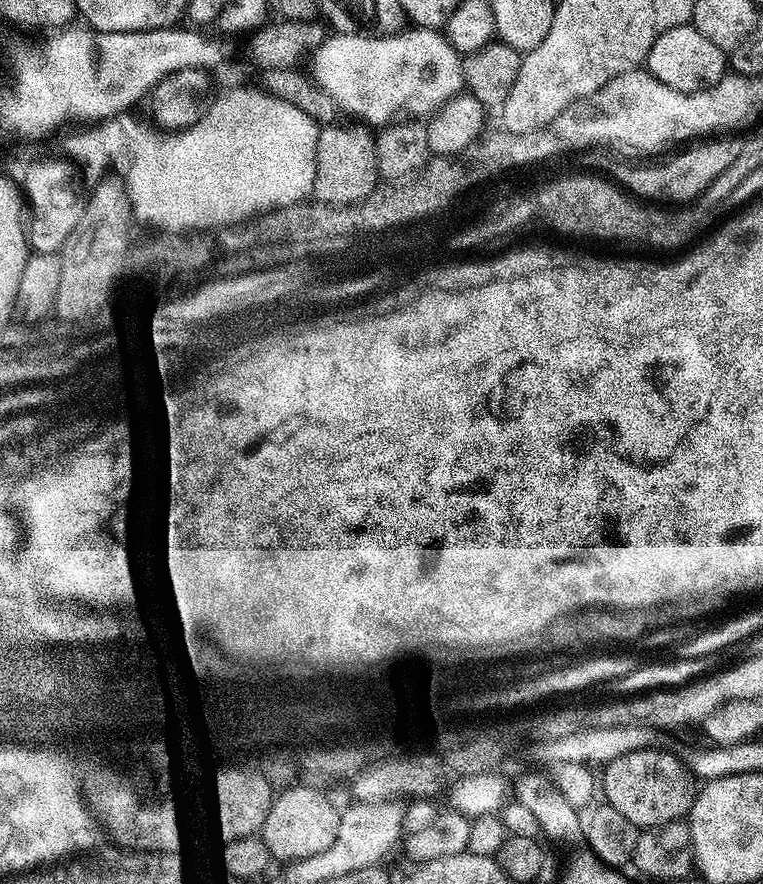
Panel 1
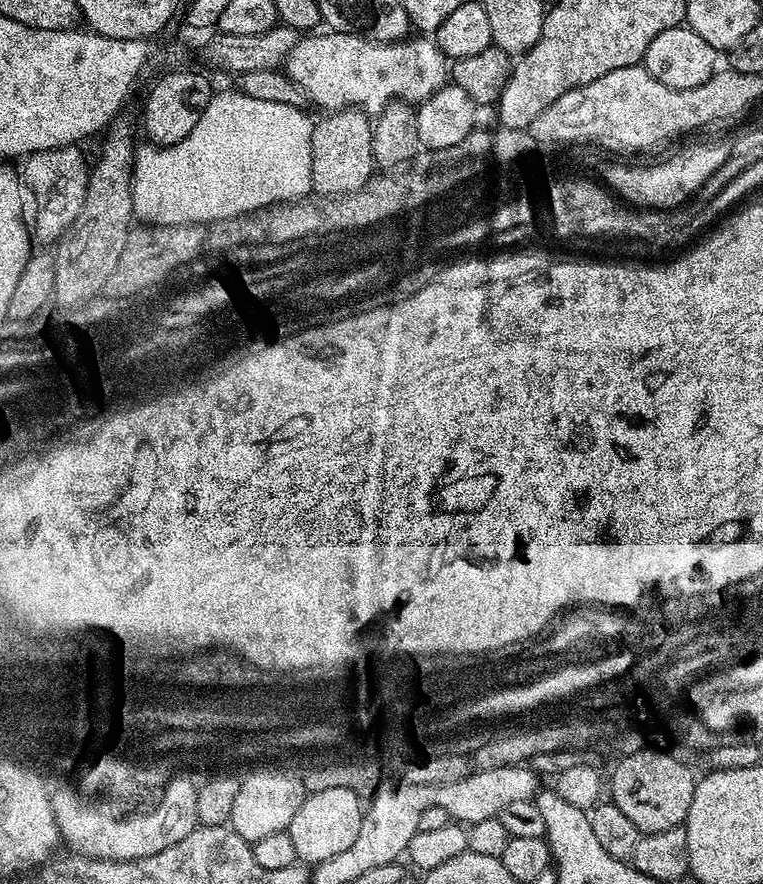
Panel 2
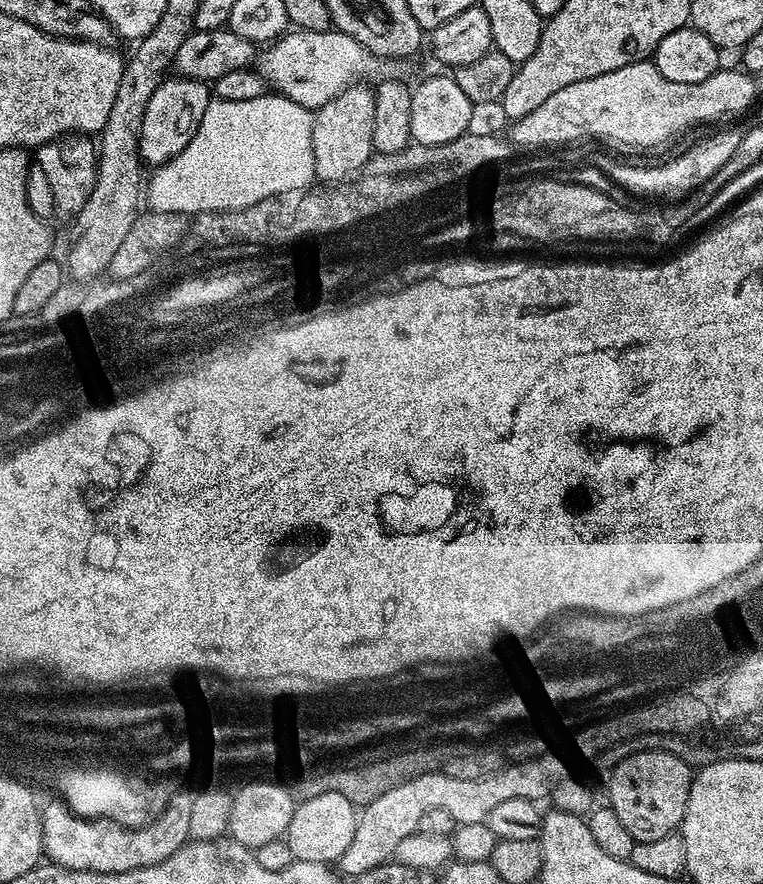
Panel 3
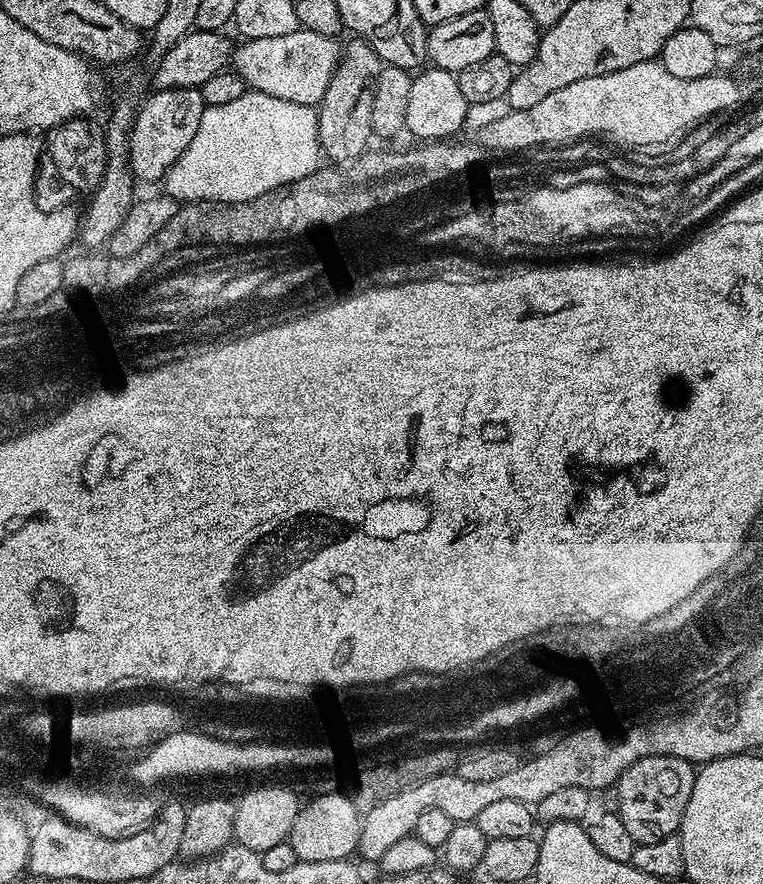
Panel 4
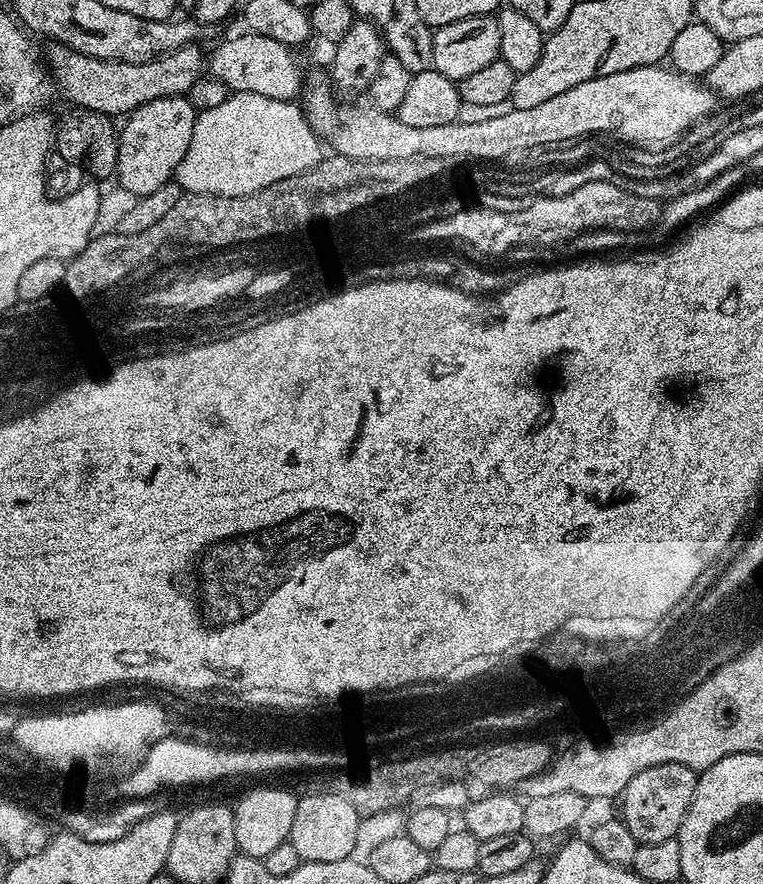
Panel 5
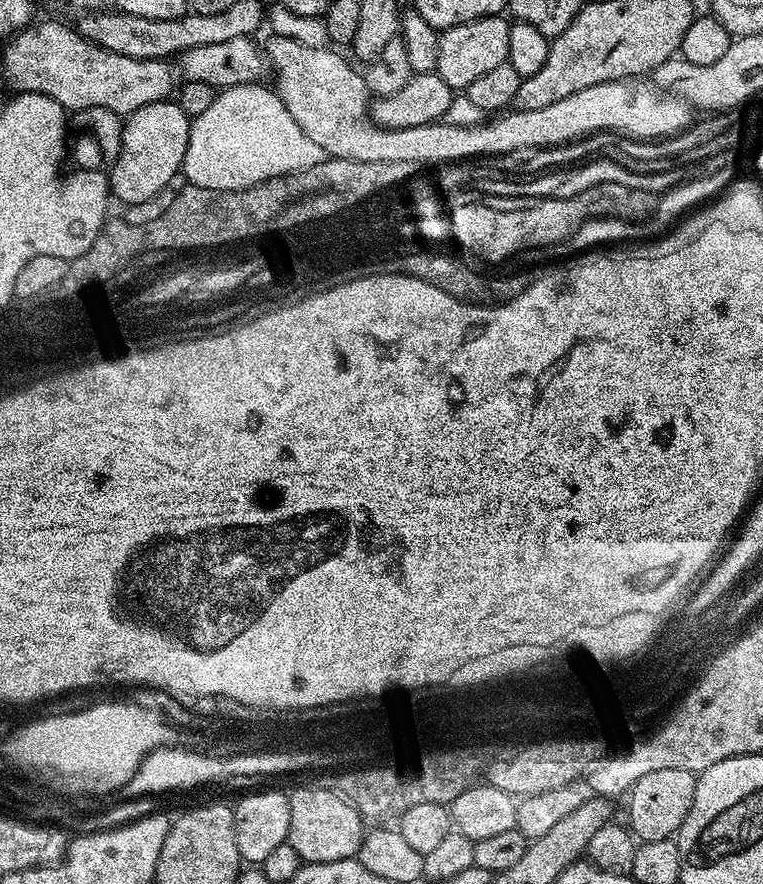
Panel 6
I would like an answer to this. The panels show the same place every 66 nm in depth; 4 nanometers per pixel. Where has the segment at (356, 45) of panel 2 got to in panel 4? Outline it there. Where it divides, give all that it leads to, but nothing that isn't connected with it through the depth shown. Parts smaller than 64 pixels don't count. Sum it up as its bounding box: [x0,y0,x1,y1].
[230,30,342,106]

